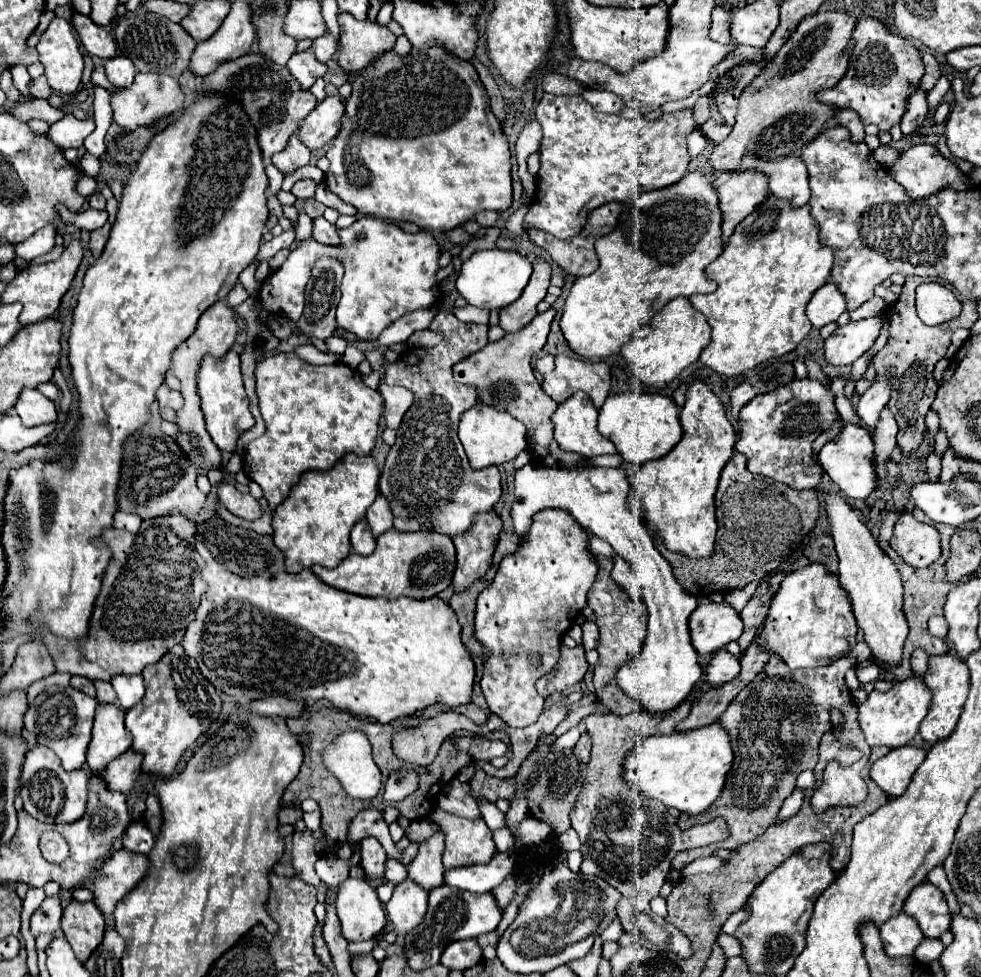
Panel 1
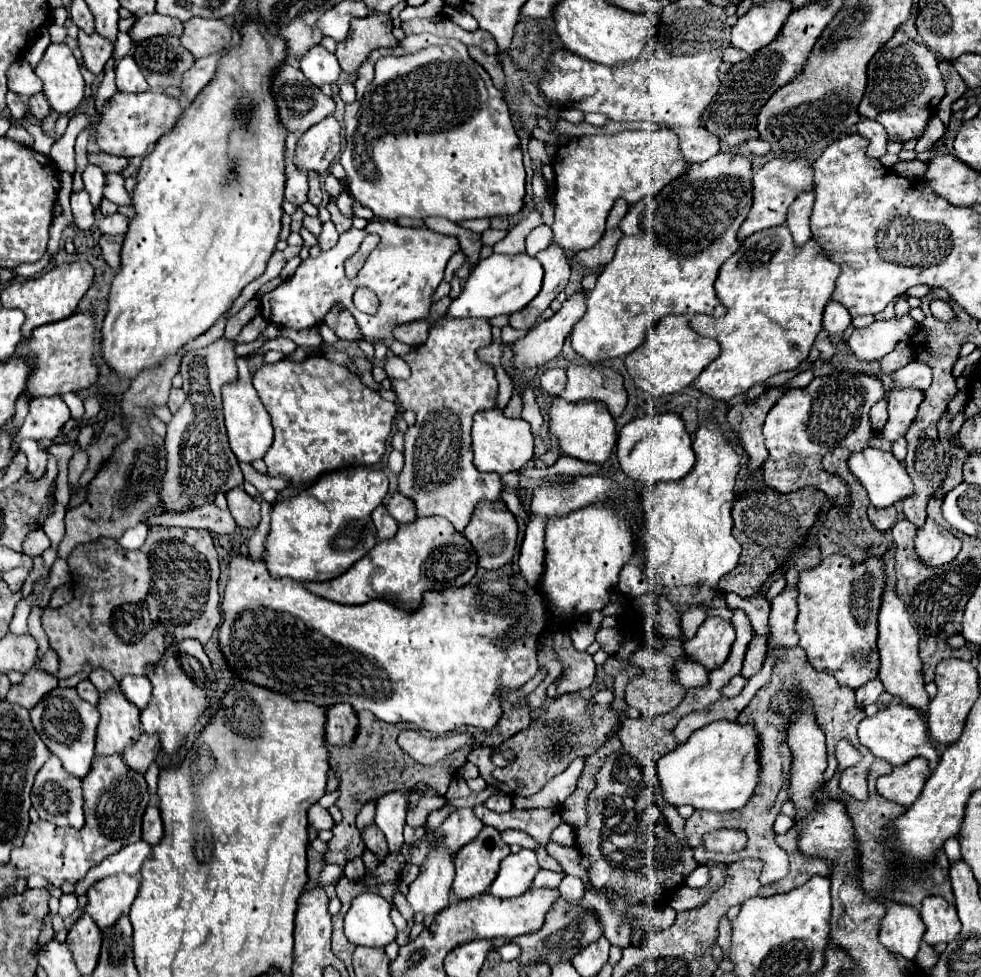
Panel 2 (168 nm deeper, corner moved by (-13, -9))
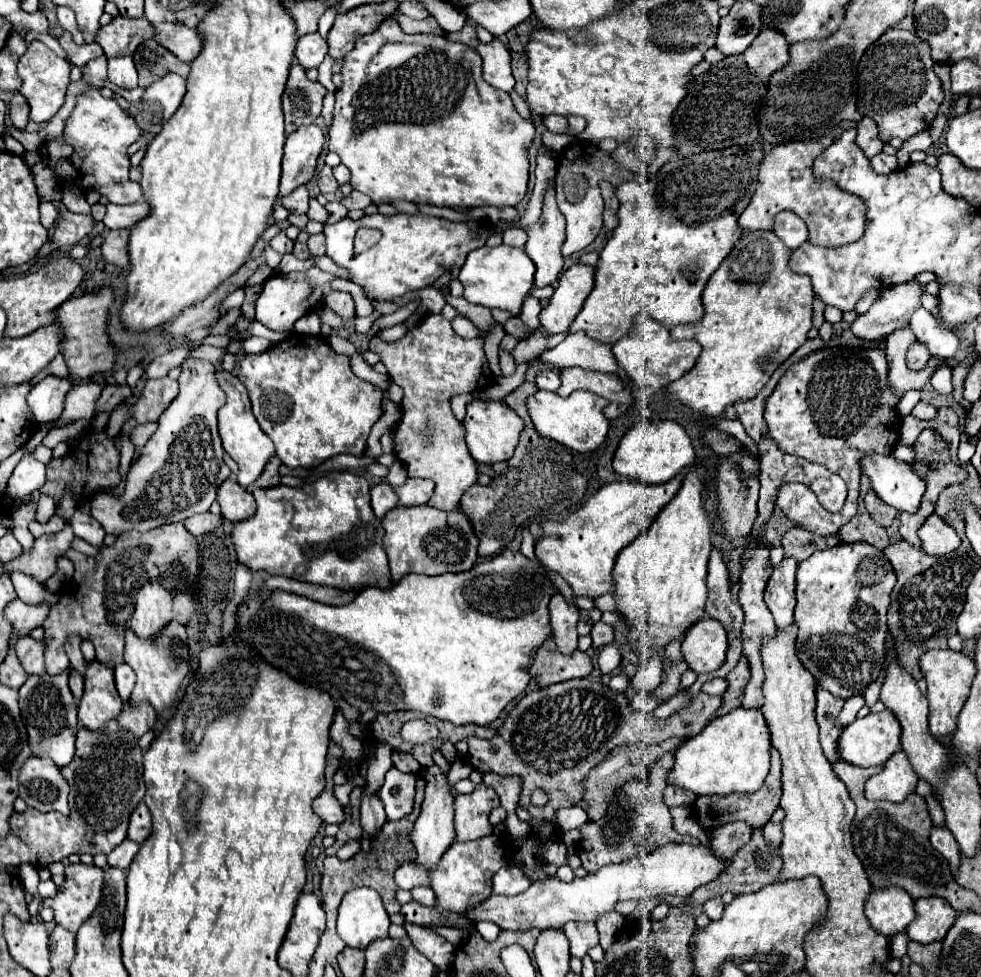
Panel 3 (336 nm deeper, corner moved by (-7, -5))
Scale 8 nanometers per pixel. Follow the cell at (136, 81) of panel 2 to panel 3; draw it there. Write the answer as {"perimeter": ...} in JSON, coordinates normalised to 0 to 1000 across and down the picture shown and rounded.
{"perimeter":[[[134,57],[113,59],[111,61],[111,82],[121,90],[138,90],[140,88],[140,72]]]}

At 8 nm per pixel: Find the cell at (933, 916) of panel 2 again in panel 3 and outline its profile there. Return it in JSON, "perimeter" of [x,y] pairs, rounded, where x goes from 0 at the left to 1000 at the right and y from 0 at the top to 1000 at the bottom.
{"perimeter":[[[939,919],[933,921],[933,942],[923,952],[925,958],[937,966],[949,966],[961,962],[971,948],[976,933],[967,923],[959,919]]]}

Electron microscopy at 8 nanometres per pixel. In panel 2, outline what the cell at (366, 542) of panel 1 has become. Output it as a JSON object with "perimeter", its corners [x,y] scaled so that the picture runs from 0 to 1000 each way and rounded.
{"perimeter":[[[386,518],[382,524],[380,524],[380,536],[382,536],[382,549],[384,553],[399,553],[405,545],[405,534],[394,526],[394,520],[392,518]]]}

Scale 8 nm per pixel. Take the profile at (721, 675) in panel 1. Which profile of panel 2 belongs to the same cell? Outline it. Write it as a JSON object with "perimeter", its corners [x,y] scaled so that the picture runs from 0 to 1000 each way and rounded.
{"perimeter":[[[755,690],[753,692],[747,692],[743,696],[743,700],[737,704],[737,712],[751,712],[759,704],[759,700],[761,700],[761,694],[757,694]]]}

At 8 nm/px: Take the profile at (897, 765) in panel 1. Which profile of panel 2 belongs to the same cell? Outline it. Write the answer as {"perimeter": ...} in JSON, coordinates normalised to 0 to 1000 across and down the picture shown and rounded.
{"perimeter":[[[931,776],[920,784],[912,784],[908,792],[896,794],[894,811],[908,821],[929,825],[937,817],[947,794],[949,788],[945,776]]]}

